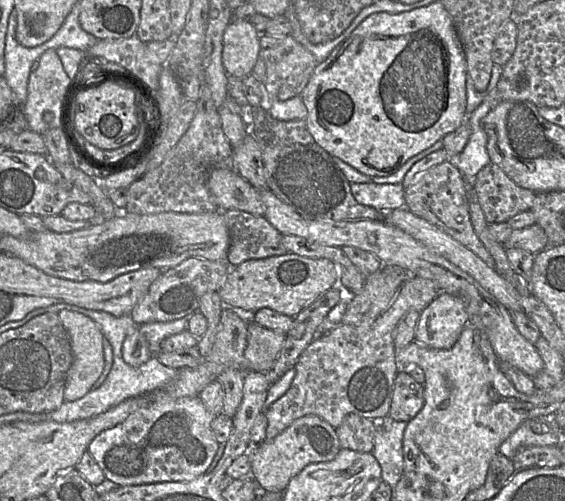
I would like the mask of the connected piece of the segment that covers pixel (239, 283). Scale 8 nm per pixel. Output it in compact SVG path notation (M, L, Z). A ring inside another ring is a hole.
M287 252L280 256L253 259L234 266L218 290L226 306L240 308L246 313L269 308L295 318L321 294L338 286L339 271L336 265L324 258L309 258Z

